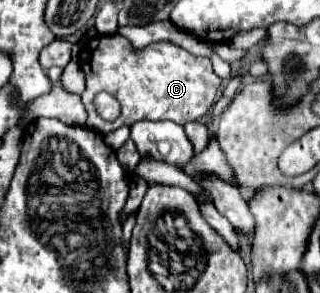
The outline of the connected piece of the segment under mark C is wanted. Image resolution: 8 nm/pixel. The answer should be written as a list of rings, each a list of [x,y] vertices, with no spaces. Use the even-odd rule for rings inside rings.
[[[121,34],[87,40],[79,64],[87,76],[87,90],[81,100],[89,110],[91,96],[101,90],[115,96],[121,104],[121,116],[115,122],[105,122],[105,132],[101,134],[109,134],[123,124],[131,126],[137,120],[173,120],[181,126],[193,122],[209,112],[221,84],[209,58],[193,56],[171,42],[153,42],[137,52]]]

